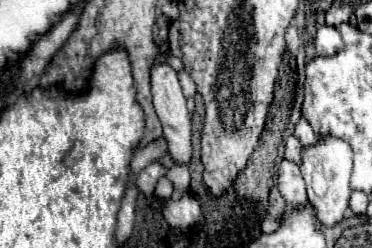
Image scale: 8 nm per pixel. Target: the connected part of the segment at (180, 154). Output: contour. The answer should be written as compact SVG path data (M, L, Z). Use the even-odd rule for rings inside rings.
M158 57L158 63L152 69L152 99L158 119L164 125L164 139L168 143L168 155L176 165L188 165L192 159L192 123L186 109L186 97L182 95L176 71L170 65L164 65L164 57Z

